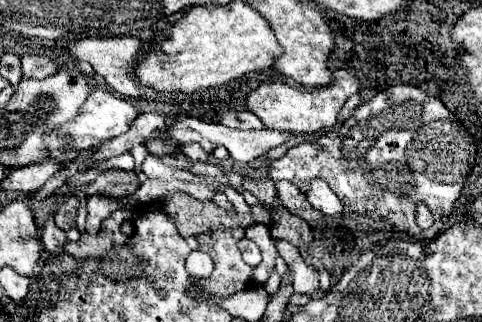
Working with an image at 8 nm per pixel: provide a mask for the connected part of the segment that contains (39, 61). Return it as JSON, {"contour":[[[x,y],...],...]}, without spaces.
{"contour":[[[34,55],[22,57],[22,77],[46,79],[48,75],[52,75],[56,71],[58,71],[58,65],[54,61],[50,61],[48,57],[34,57]]]}

